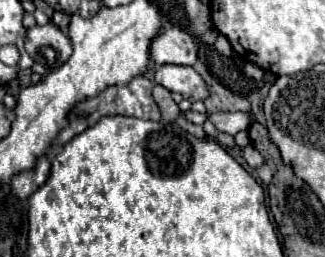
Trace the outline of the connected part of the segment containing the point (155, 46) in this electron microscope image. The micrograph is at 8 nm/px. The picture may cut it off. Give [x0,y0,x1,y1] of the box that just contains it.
[150,26,198,66]

